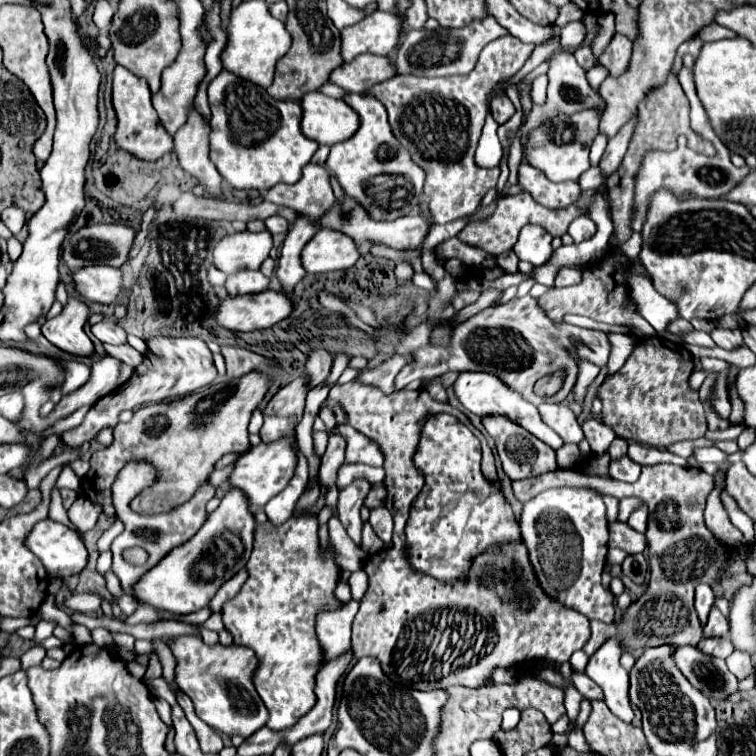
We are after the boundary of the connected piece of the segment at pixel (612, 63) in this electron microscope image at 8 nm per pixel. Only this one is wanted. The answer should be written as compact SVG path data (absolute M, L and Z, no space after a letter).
M615 33L613 39L609 41L607 51L605 51L603 57L601 57L601 63L609 69L609 73L611 73L613 77L621 75L621 73L627 69L629 59L631 59L631 49L633 49L633 43L631 43L631 39L625 37L625 35Z

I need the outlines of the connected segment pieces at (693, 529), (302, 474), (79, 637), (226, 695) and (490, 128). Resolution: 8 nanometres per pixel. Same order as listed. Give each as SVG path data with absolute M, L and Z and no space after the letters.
M653 465L653 467L643 467L641 477L635 483L623 483L623 481L613 481L613 479L601 479L593 477L589 479L589 487L599 489L607 495L617 499L624 497L637 497L649 507L649 521L647 521L647 543L649 543L649 589L625 611L625 619L619 623L599 623L591 621L591 639L583 647L587 655L593 655L603 639L607 635L615 635L619 641L623 641L627 647L639 649L639 647L659 647L659 645L697 645L703 637L703 627L701 621L695 613L693 607L693 591L695 583L711 583L717 577L717 567L727 567L727 551L719 545L719 541L713 539L709 529L703 523L703 509L705 509L705 497L713 489L713 475L707 475L705 471L697 467L677 467L677 465Z
M299 453L299 467L295 471L295 477L291 479L291 483L285 487L285 491L281 491L279 495L275 495L267 505L265 505L265 513L269 517L269 521L279 527L283 525L295 511L295 505L299 501L299 497L303 495L307 485L307 461L305 457Z
M73 625L73 635L75 635L75 643L77 645L89 645L89 643L93 643L91 631L87 627L83 627L83 625Z
M181 635L181 637L173 637L169 641L169 649L173 653L173 657L177 659L177 667L175 667L175 683L181 687L181 691L195 703L195 713L199 715L199 719L203 719L209 727L213 727L219 733L225 733L229 737L233 735L241 735L241 737L249 737L253 735L257 729L261 729L263 725L267 725L269 721L269 711L265 707L265 703L261 701L255 685L253 685L253 675L259 667L259 661L255 657L255 653L247 647L241 645L205 645L201 635Z
M489 115L487 121L485 121L485 127L483 127L483 133L481 133L481 139L479 139L479 147L477 147L477 153L475 153L475 161L477 165L481 167L497 167L499 165L499 159L503 155L503 147L501 147L501 141L497 137L497 123L495 119Z

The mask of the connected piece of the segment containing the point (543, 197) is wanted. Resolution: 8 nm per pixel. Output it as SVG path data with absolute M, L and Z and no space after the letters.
M529 163L519 165L519 185L521 189L529 191L535 201L539 201L543 207L559 209L567 207L577 201L579 197L579 185L575 181L563 181L563 183L551 183L539 169L531 167Z

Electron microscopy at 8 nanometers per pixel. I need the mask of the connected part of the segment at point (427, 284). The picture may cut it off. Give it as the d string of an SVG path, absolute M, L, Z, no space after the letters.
M415 273L412 281L416 286L428 291L436 287L436 281L425 273Z

